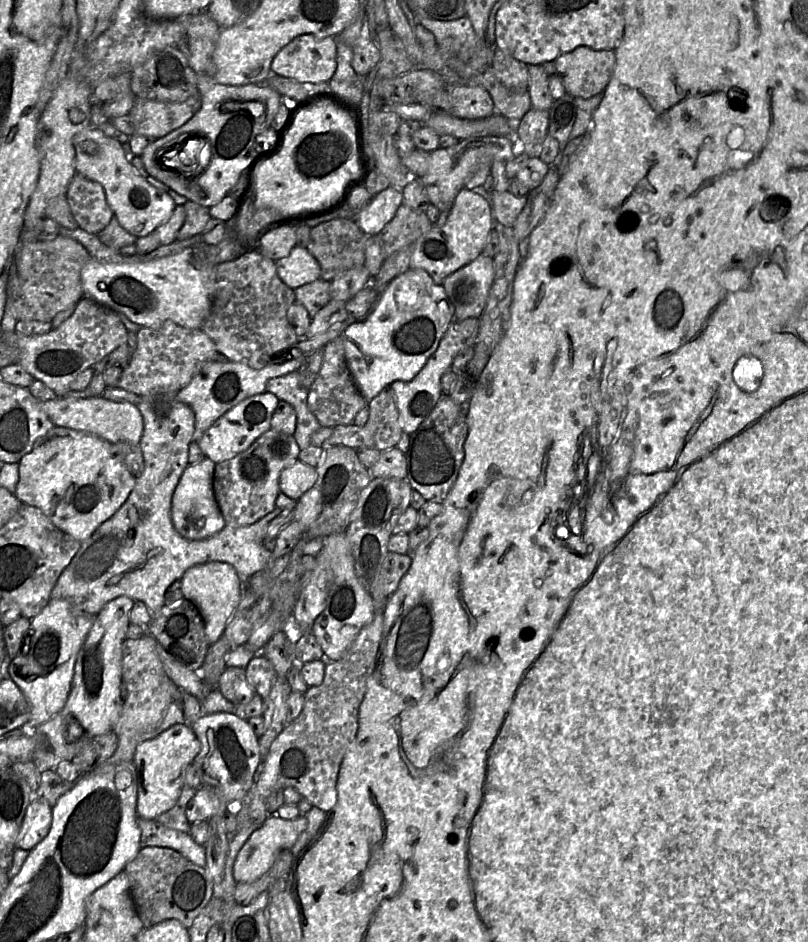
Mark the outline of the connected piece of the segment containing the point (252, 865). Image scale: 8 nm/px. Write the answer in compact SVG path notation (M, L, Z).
M276 814L268 815L264 822L250 835L236 856L233 876L237 883L252 883L264 875L273 865L279 853L288 850L307 828L307 819L300 815L295 819L282 819Z

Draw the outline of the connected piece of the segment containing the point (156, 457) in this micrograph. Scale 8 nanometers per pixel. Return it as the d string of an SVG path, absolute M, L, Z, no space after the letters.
M152 391L140 397L137 406L143 418L144 428L139 445L144 458L144 470L136 477L135 486L121 507L103 522L91 537L82 542L51 592L51 600L68 600L88 615L96 615L106 603L119 596L128 596L144 602L154 614L165 605L164 595L167 588L174 581L180 580L188 568L197 564L214 561L229 563L235 568L238 576L241 576L241 581L248 580L268 567L271 552L263 545L266 529L283 511L276 506L273 511L251 525L226 525L220 532L206 539L189 540L182 537L172 524L171 504L175 488L188 466L188 448L194 440L195 433L195 414L188 405L176 399L175 392Z

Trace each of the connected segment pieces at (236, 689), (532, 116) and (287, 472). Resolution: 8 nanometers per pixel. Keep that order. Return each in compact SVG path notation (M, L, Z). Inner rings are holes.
M228 667L219 678L218 690L236 707L236 714L242 717L243 707L250 702L255 691L248 683L246 670L241 667Z
M531 108L519 121L516 141L530 158L538 158L548 134L549 111Z
M301 460L282 470L279 477L280 492L298 500L316 482L316 467L310 466Z

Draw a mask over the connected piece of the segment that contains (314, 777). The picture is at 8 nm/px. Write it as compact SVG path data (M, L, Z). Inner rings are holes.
M376 611L372 621L362 628L356 640L344 655L336 661L327 661L323 682L309 687L305 693L303 709L299 716L272 743L268 754L263 757L254 774L255 790L264 798L276 789L294 788L306 798L312 806L329 813L337 802L336 783L340 765L344 755L356 736L358 730L358 714L360 705L369 686L379 651L384 626L384 614Z

